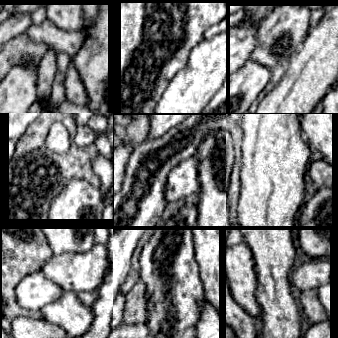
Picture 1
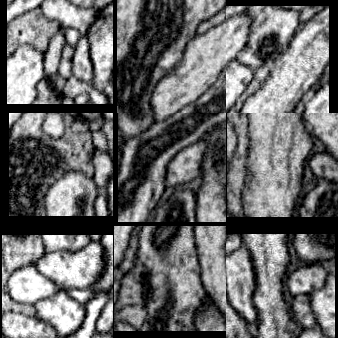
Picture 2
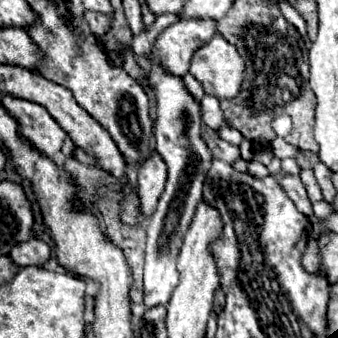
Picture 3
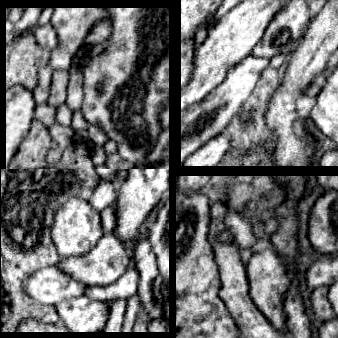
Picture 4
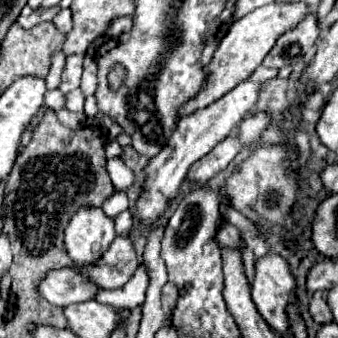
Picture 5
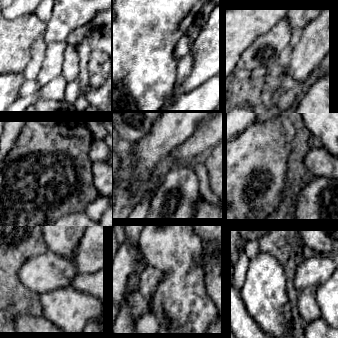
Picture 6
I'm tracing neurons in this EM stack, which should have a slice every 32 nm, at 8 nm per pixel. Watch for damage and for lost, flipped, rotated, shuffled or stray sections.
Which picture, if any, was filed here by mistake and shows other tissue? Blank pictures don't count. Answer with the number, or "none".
none

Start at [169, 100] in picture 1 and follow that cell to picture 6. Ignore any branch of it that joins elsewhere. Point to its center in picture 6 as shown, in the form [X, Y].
[235, 31]

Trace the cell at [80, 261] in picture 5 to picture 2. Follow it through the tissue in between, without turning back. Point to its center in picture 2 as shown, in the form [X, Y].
[70, 205]

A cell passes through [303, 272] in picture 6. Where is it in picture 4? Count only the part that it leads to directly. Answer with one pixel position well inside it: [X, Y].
[326, 272]

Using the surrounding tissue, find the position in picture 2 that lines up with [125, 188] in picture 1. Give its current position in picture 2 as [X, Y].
[123, 175]

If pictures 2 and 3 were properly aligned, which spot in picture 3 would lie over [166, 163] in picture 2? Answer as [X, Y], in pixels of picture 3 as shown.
[169, 165]

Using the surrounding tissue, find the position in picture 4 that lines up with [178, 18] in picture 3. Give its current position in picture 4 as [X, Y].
[82, 287]

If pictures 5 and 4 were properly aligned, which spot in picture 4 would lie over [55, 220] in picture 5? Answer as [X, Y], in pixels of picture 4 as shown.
[44, 220]

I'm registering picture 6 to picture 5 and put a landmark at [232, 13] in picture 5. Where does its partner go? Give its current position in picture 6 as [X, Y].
[209, 1]

